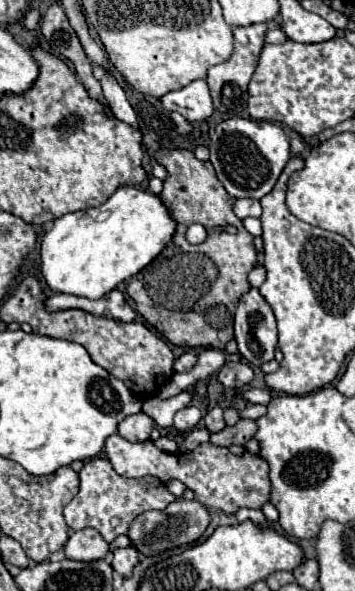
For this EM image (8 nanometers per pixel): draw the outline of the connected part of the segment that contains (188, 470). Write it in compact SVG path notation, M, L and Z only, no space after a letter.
M111 435L105 441L107 459L111 461L113 469L127 479L139 479L145 475L159 477L163 483L169 479L179 479L185 483L187 489L195 493L195 499L207 507L219 509L223 513L235 513L241 507L261 509L263 503L269 501L269 465L261 457L253 457L245 453L243 457L235 457L229 449L215 447L211 443L199 445L193 453L185 455L169 455L155 447L155 443L129 443L119 435Z

